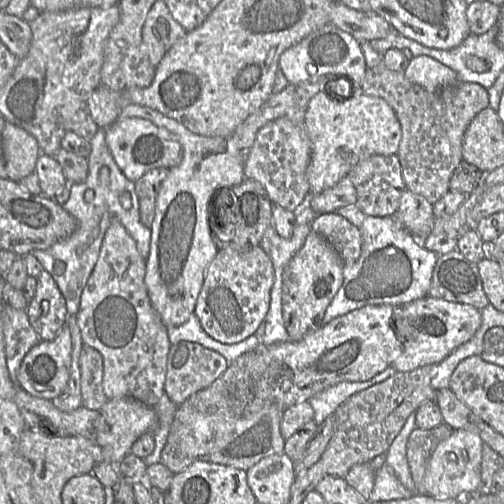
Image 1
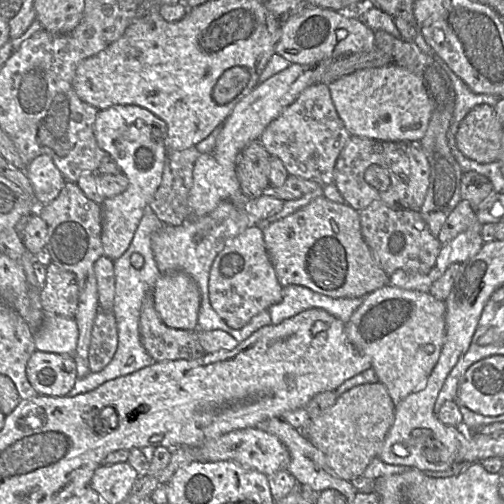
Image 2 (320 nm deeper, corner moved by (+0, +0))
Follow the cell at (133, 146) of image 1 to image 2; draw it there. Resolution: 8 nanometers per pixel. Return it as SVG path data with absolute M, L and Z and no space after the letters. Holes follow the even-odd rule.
M114 105L104 110L98 110L94 122L94 134L99 147L106 152L117 164L120 173L128 179L127 189L112 198L105 199L102 204L102 232L101 243L103 256L111 260L120 258L128 249L134 237L149 202L158 189L166 156L165 139L167 137L167 125L149 110L136 105Z

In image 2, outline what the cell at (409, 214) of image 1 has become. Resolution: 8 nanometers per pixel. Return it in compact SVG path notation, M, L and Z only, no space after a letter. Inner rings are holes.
M372 204L359 211L359 219L366 243L388 276L398 269L425 274L435 265L442 244L432 235L419 211Z

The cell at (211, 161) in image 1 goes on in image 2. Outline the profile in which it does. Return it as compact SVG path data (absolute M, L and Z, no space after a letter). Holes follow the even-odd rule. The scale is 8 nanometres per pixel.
M334 59L301 65L292 63L286 69L273 75L238 102L222 124L211 153L200 153L193 168L193 184L188 202L190 219L202 217L213 211L222 201L229 201L235 207L247 206L247 198L240 189L236 173L239 154L253 140L259 139L264 129L306 88L320 83L323 73Z

